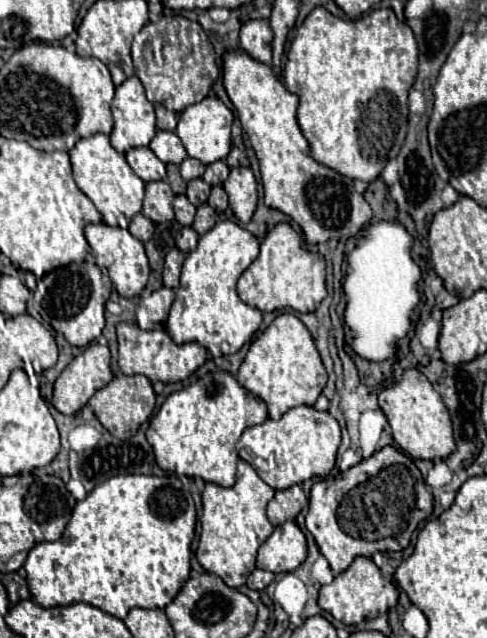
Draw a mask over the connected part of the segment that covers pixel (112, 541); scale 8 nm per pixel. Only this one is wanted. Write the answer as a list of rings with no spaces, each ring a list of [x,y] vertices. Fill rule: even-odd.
[[[116,475],[114,479],[106,479],[106,483],[100,483],[98,487],[94,487],[94,491],[88,493],[88,497],[84,501],[78,501],[72,517],[66,525],[64,535],[54,541],[54,543],[38,543],[30,553],[28,559],[24,563],[24,569],[28,573],[26,581],[28,581],[28,589],[32,593],[32,599],[44,607],[62,607],[62,605],[72,605],[72,603],[88,603],[94,605],[118,619],[126,619],[128,611],[134,607],[142,607],[142,609],[164,609],[182,589],[182,585],[188,581],[190,575],[190,543],[194,537],[194,527],[196,527],[196,507],[194,501],[188,493],[188,489],[178,481],[178,477],[174,475],[166,475],[166,477],[156,477],[156,475]]]

